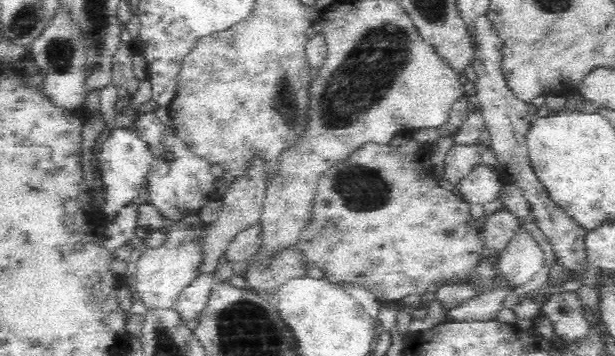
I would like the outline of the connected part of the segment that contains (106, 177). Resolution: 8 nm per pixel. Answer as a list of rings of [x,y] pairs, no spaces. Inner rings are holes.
[[[118,127],[112,131],[107,140],[100,146],[99,170],[105,185],[106,202],[102,211],[107,222],[113,221],[116,214],[133,203],[144,193],[146,176],[151,170],[153,156],[147,143],[133,131],[133,128]]]

